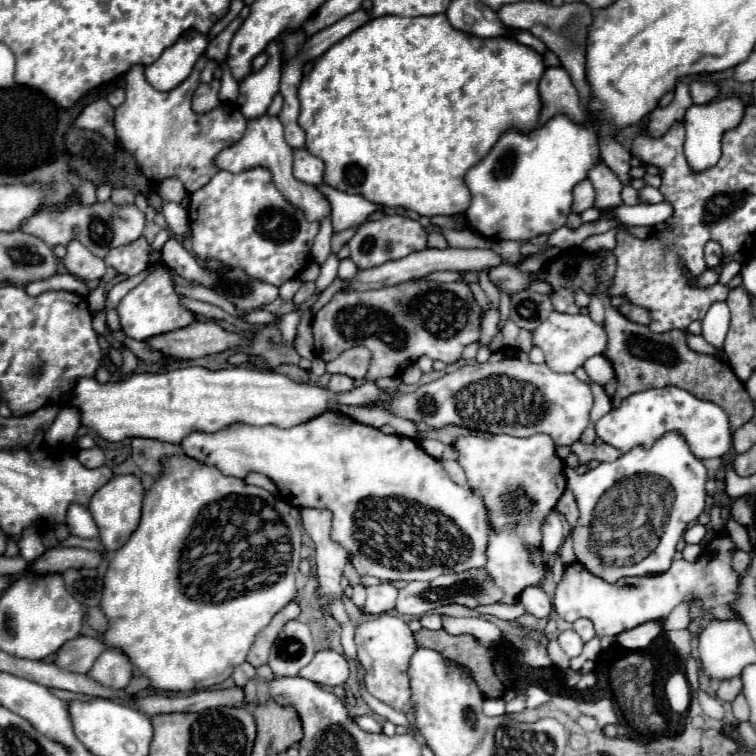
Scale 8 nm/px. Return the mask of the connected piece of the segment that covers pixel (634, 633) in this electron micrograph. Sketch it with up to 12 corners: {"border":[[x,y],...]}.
{"border":[[658,621],[642,623],[624,633],[624,647],[646,649],[662,627]]}

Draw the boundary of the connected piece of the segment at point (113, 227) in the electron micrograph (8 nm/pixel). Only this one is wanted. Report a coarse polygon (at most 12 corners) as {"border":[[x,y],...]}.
{"border":[[136,205],[40,211],[20,231],[48,247],[76,239],[96,257],[136,241]]}

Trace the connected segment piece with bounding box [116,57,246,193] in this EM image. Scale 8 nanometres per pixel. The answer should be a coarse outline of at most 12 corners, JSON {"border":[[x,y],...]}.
{"border":[[206,57],[168,93],[126,73],[116,137],[152,183],[190,193],[240,141],[234,103],[192,111]]}

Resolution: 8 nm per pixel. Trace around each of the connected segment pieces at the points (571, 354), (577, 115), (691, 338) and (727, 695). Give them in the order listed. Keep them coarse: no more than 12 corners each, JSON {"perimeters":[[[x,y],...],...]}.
{"perimeters":[[[552,311],[534,331],[556,373],[604,353],[606,331],[586,313]],[[564,67],[538,83],[540,125],[556,113],[584,121],[578,91]],[[686,331],[688,347],[698,353],[716,355],[716,349],[706,343],[700,335]],[[740,677],[722,681],[716,695],[730,703],[742,691]]]}

